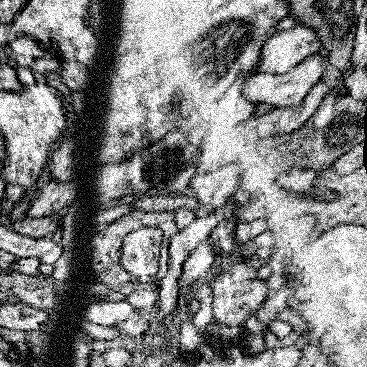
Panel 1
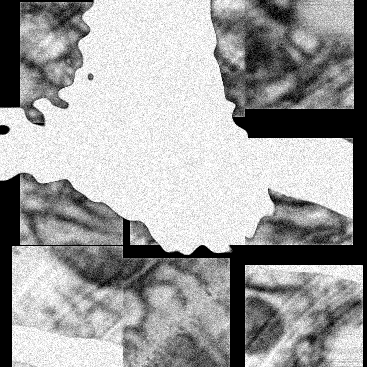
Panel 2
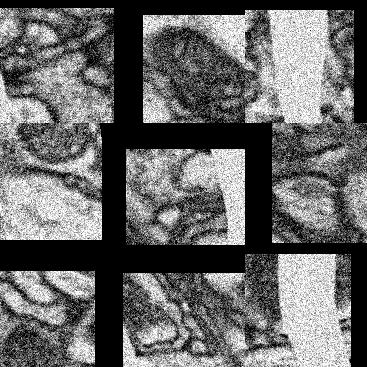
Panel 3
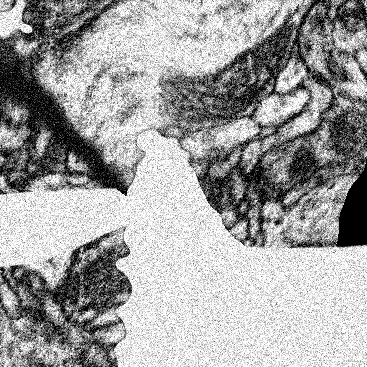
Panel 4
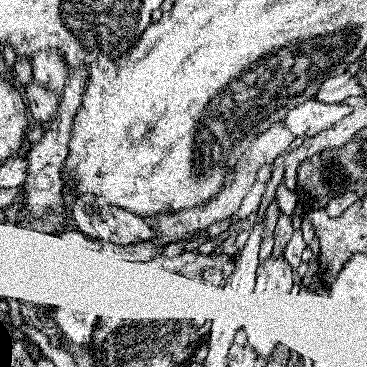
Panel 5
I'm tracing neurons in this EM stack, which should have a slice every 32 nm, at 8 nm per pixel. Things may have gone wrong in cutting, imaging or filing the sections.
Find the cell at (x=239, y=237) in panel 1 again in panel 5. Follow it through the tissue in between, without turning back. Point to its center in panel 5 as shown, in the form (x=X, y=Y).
(x=293, y=252)

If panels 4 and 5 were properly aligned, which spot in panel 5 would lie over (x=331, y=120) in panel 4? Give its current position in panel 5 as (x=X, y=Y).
(x=362, y=139)

